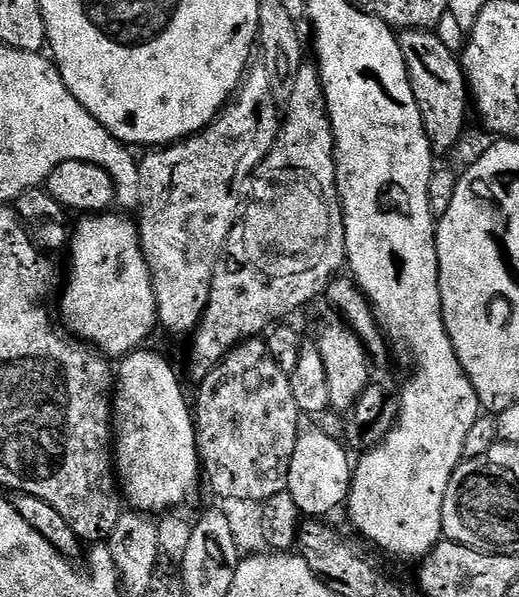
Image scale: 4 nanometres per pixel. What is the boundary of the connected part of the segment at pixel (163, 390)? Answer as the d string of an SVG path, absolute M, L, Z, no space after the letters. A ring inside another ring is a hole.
M141 348L126 354L117 367L113 403L115 436L115 472L124 500L134 510L161 515L176 510L197 493L197 480L202 480L203 466L197 448L196 420L178 382L172 365L161 355Z

